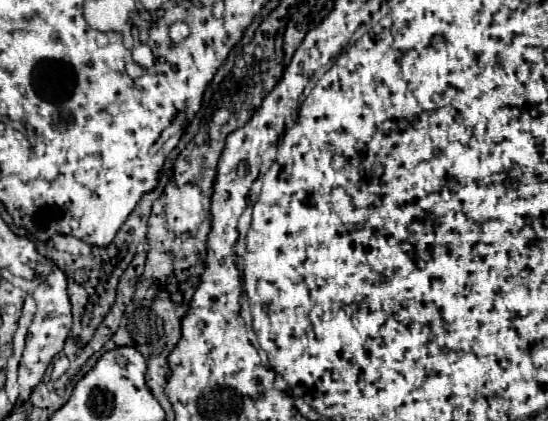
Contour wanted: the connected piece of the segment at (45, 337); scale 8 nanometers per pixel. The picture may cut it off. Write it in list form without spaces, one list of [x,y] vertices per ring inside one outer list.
[[[55,268],[53,274],[37,288],[37,312],[29,326],[23,358],[19,364],[19,386],[21,386],[21,400],[27,402],[31,390],[43,380],[45,368],[53,360],[55,354],[61,352],[63,342],[71,330],[71,304],[67,300],[67,278],[65,274]]]

